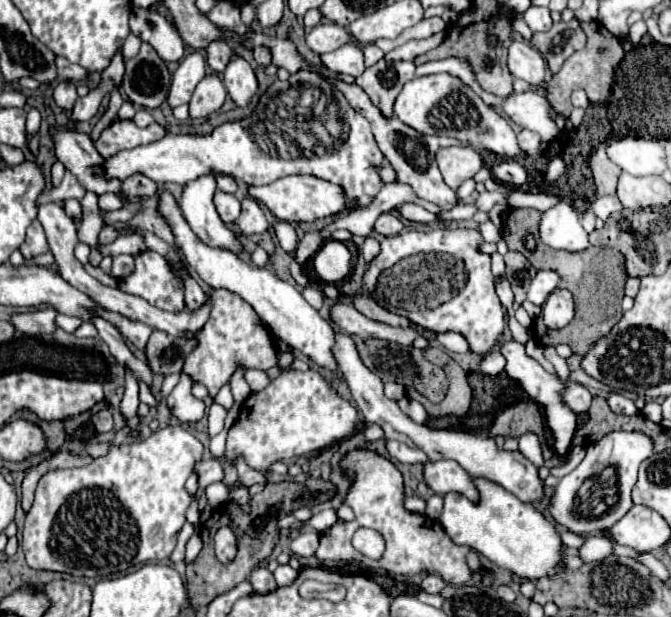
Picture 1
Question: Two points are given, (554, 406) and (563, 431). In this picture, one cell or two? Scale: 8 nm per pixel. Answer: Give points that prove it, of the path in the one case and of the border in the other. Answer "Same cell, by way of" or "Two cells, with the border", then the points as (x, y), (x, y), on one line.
Same cell, by way of (561, 419)

